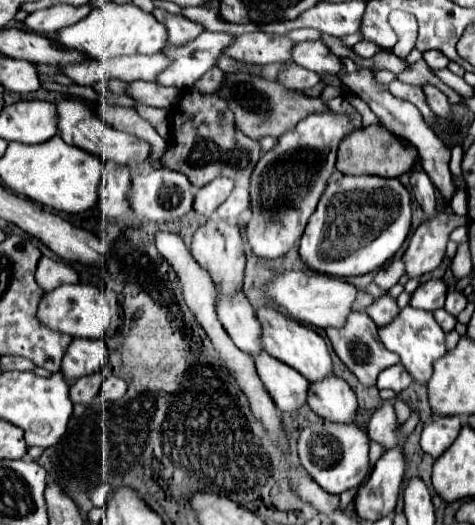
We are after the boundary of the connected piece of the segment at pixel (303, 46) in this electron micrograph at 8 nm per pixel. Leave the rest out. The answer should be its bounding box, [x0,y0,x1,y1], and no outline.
[292,42,344,76]

